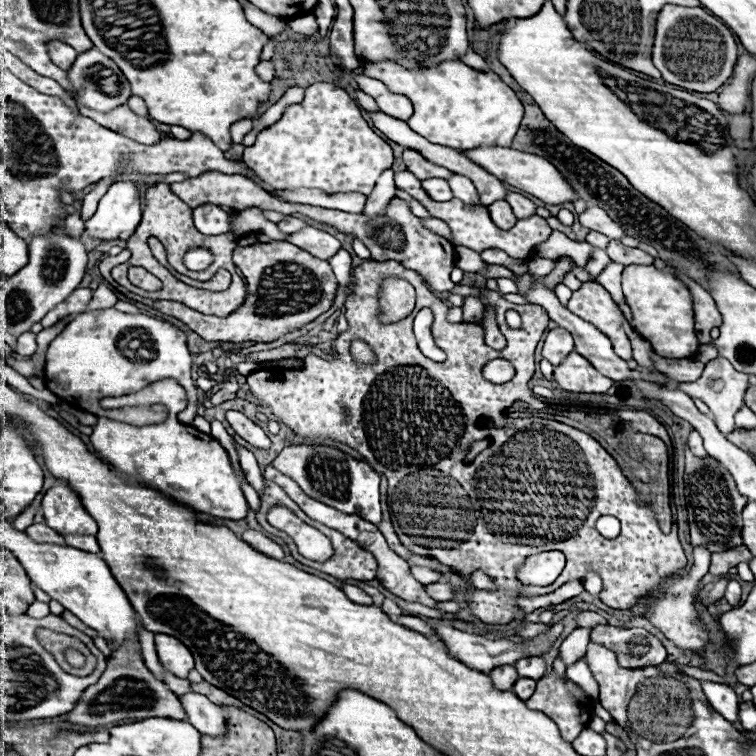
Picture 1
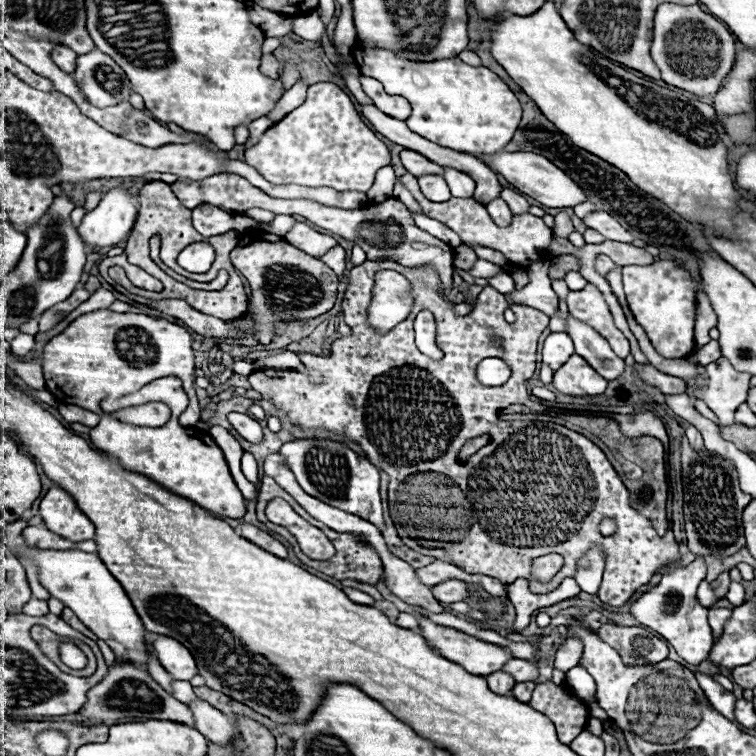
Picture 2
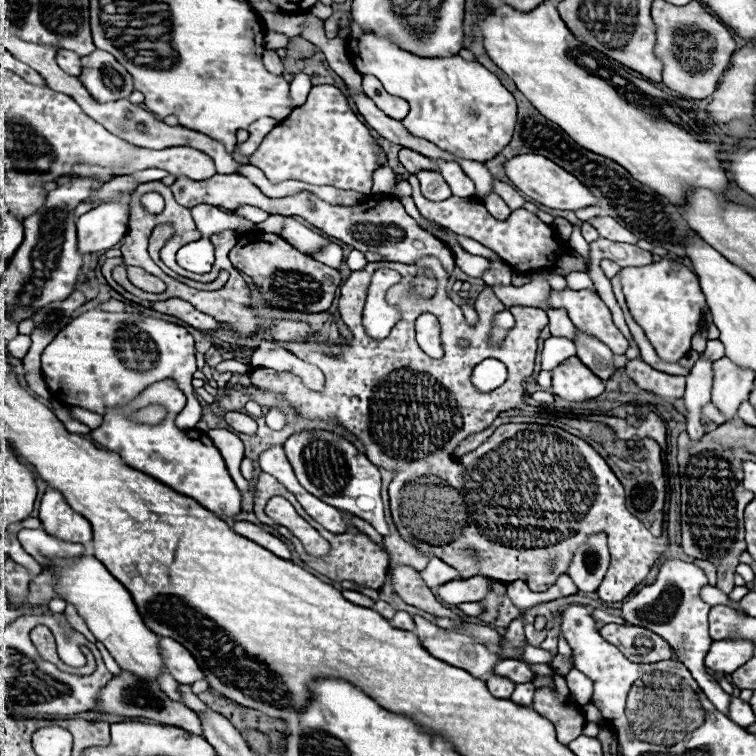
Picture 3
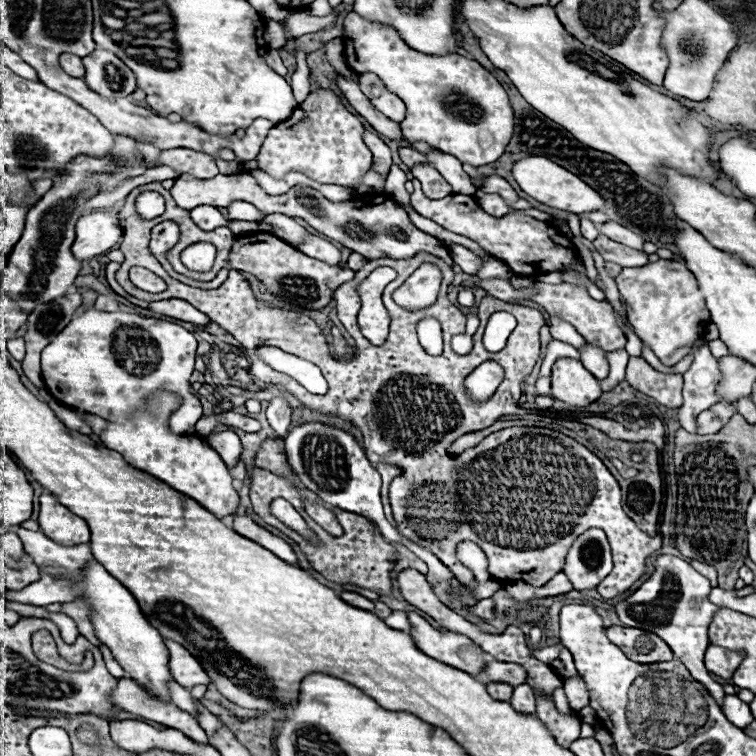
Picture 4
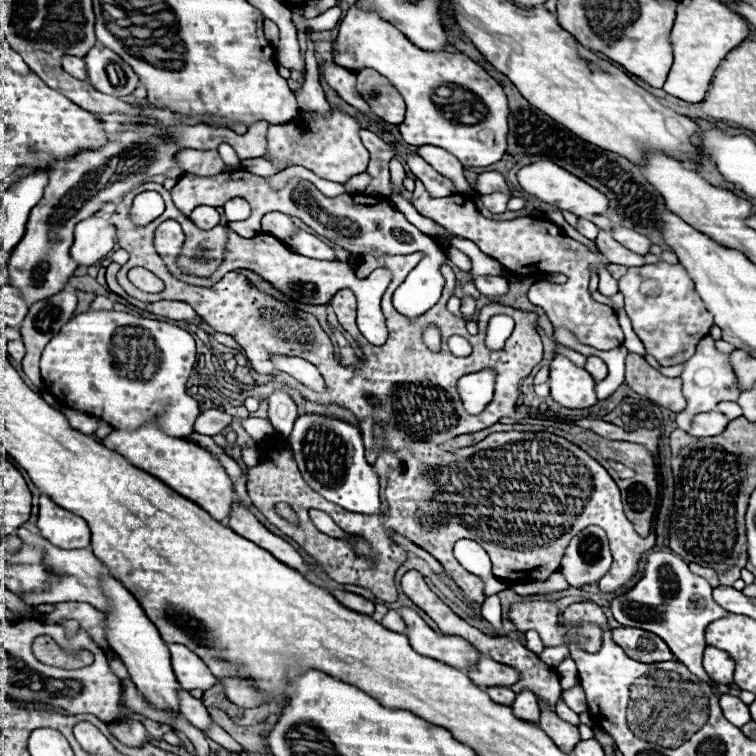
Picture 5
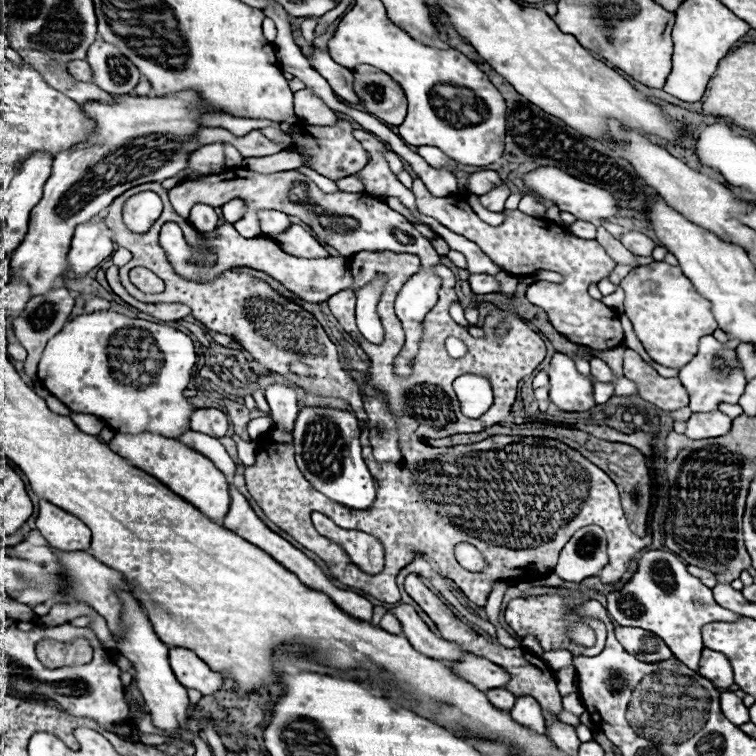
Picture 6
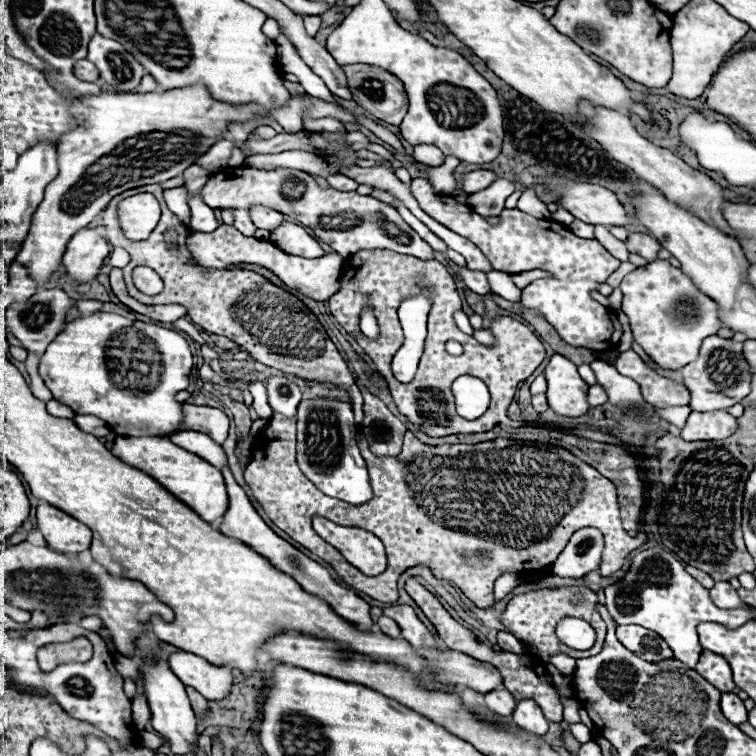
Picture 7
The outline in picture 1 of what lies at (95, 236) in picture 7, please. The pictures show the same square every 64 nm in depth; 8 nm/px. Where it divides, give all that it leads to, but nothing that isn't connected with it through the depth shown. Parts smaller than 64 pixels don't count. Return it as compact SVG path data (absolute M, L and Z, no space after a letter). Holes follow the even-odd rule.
M114 182L100 198L96 214L86 220L86 232L98 240L128 240L140 224L140 192L136 182Z

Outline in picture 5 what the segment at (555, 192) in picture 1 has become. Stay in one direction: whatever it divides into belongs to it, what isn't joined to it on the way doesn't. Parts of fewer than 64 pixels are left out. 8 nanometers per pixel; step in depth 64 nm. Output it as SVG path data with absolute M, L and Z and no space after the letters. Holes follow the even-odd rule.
M538 160L528 166L522 166L518 170L518 182L528 194L536 196L538 200L552 204L560 210L568 210L580 218L586 218L588 214L606 214L608 210L608 198L602 192L596 192L596 188L592 188L590 184L584 184L580 178L572 176L570 172L564 172L564 168L560 168L558 164L552 164L550 160Z

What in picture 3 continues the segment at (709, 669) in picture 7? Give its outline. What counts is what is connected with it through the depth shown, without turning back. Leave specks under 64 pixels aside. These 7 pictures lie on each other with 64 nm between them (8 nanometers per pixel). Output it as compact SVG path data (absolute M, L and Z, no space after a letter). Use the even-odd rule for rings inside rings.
M730 638L730 640L718 640L710 646L710 652L706 656L706 666L732 674L736 668L746 664L754 656L754 642L746 638Z

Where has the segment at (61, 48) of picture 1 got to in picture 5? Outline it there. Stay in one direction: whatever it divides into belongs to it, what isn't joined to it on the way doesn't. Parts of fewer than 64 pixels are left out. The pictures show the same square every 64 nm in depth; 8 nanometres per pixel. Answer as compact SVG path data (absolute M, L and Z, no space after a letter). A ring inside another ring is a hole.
M64 56L62 58L62 66L70 76L76 76L78 80L86 80L86 66L82 58L76 56Z

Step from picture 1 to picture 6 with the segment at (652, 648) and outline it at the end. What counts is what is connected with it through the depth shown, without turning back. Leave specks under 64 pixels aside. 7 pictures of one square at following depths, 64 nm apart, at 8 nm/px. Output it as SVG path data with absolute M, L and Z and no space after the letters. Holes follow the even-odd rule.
M616 626L614 634L616 634L616 640L624 646L624 650L638 660L662 662L672 658L672 652L664 644L664 640L660 640L656 634L648 630L632 628L632 626Z

